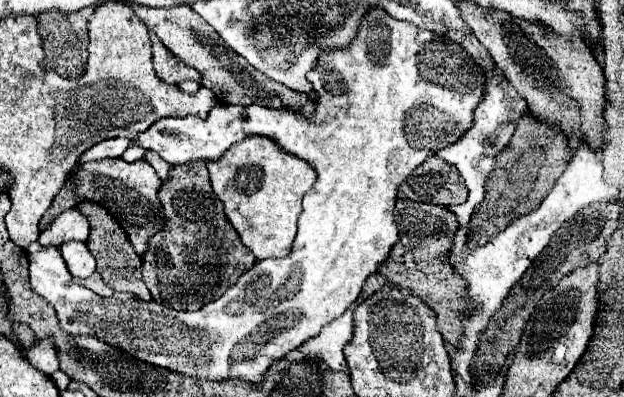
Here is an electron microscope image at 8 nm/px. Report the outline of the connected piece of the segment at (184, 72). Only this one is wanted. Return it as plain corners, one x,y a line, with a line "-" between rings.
150,34
152,38
152,48
154,48
154,70
156,70
156,76
168,84
180,84
184,80
196,80
196,82
202,82
200,74
182,64
162,42
160,38
154,34

